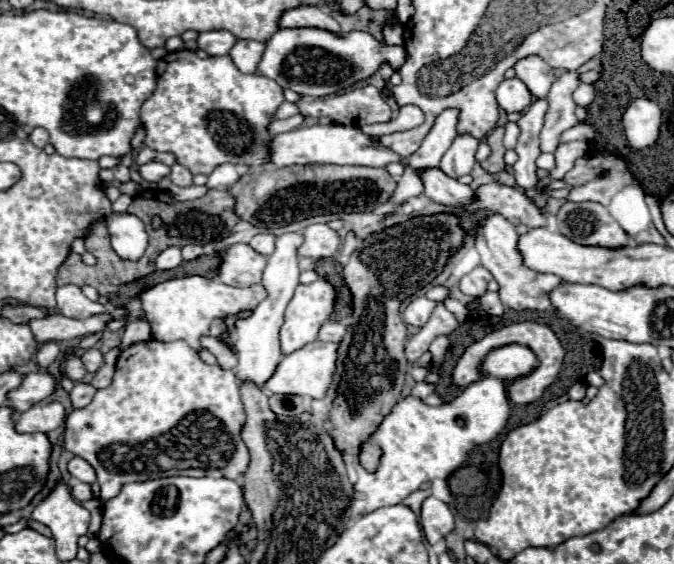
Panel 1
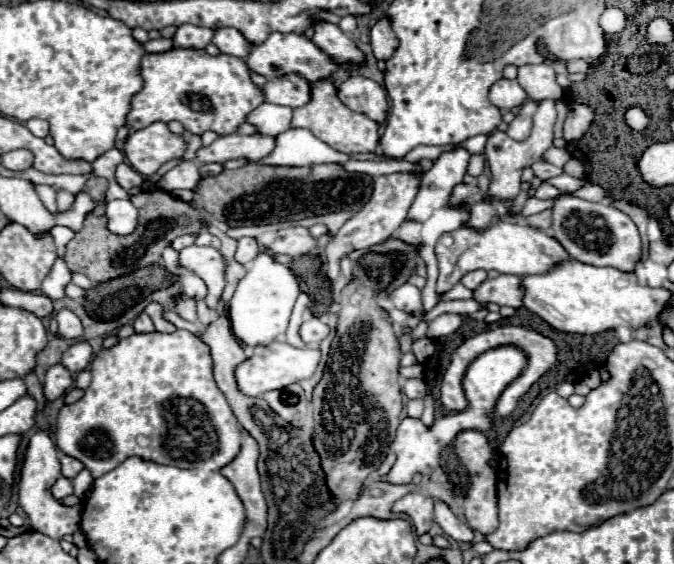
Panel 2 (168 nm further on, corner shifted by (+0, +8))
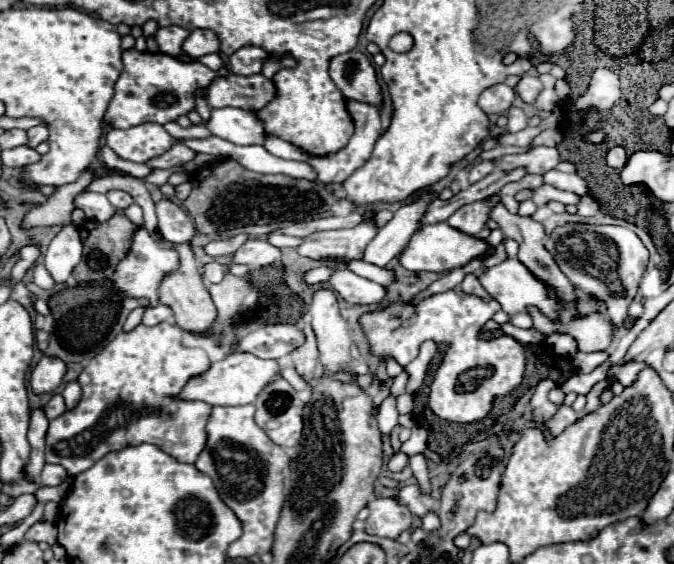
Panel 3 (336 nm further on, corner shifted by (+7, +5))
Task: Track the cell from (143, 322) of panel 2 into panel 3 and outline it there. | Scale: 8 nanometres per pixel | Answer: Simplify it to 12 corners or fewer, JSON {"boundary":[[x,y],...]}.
{"boundary":[[157,303],[145,309],[141,323],[157,325],[171,321],[173,311]]}

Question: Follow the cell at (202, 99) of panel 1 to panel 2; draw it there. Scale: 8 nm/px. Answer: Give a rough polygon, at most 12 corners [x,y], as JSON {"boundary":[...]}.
{"boundary":[[142,58],[126,124],[228,136],[264,102],[244,60]]}

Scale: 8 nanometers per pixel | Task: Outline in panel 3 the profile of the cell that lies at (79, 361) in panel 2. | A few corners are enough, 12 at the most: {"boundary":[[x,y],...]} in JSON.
{"boundary":[[43,357],[31,371],[29,387],[43,395],[59,387],[67,365]]}

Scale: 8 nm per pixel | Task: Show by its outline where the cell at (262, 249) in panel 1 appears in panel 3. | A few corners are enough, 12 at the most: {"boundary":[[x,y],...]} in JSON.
{"boundary":[[217,261],[203,267],[205,283],[219,283],[225,267]]}

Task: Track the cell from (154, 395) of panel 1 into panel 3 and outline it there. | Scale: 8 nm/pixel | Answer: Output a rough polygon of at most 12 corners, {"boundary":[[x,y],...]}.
{"boundary":[[171,323],[117,335],[49,421],[45,463],[77,475],[153,443],[195,463],[209,369]]}

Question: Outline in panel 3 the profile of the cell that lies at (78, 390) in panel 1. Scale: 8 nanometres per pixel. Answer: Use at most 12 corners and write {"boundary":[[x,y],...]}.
{"boundary":[[53,395],[41,409],[47,419],[55,419],[65,411],[61,395]]}

